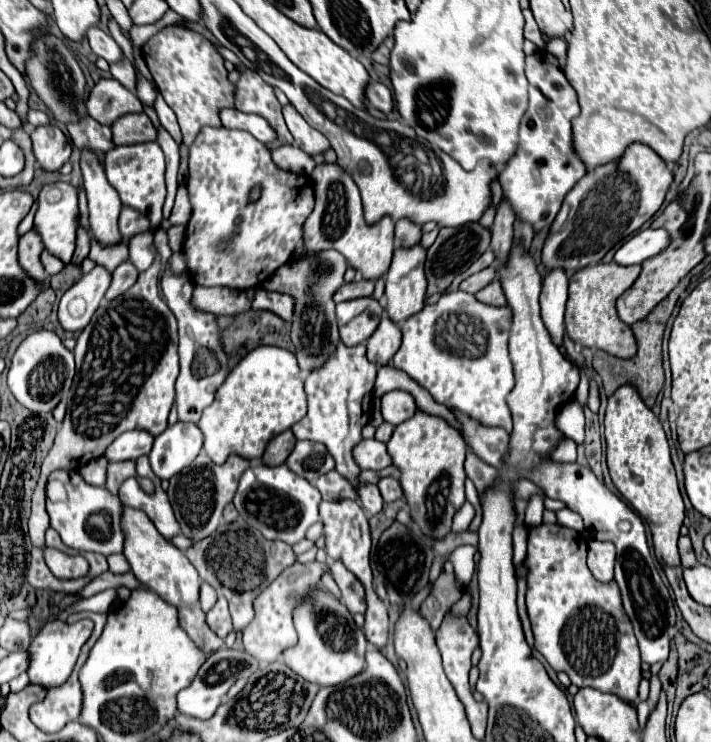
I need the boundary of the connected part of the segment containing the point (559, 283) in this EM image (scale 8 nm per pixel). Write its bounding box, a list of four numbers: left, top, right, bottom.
[541,268,567,346]

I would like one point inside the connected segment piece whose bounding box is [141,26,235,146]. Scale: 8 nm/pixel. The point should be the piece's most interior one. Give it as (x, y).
(189, 73)

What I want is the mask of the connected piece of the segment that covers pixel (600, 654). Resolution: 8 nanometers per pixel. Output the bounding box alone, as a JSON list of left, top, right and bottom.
[525,524,641,704]

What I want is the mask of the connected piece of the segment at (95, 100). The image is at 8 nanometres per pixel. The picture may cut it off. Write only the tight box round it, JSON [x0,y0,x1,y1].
[89,80,143,126]

